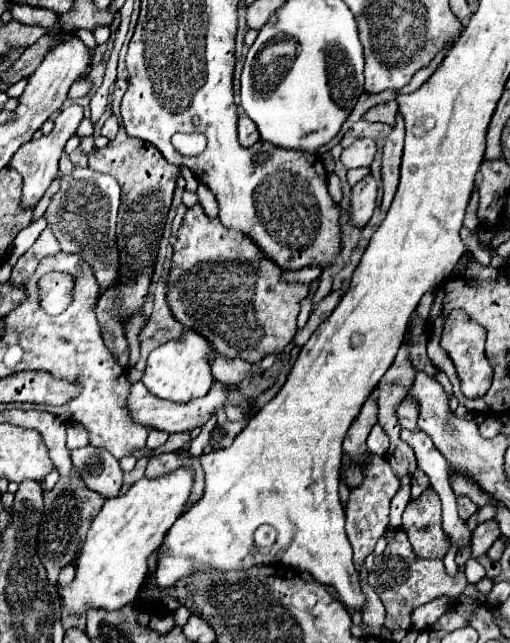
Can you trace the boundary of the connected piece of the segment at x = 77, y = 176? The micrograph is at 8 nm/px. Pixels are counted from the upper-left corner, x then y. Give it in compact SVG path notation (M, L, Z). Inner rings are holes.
M76 168L72 176L62 176L60 190L52 196L46 210L48 226L54 230L64 252L80 254L86 260L100 284L100 292L118 278L118 250L116 250L116 214L120 204L120 186L112 176L98 174L90 168Z

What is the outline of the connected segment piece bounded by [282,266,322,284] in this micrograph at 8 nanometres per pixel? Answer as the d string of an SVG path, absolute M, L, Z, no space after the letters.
M316 266L316 268L302 268L302 270L296 270L296 276L290 276L290 272L284 272L282 276L284 276L284 280L288 280L288 282L306 282L306 284L310 284L312 280L316 280L318 276L320 276L320 266Z

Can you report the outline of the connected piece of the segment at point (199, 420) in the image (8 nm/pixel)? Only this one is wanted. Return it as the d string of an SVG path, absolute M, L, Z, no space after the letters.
M218 380L212 384L210 392L200 398L200 400L190 400L188 404L176 404L176 402L168 402L168 400L160 400L158 396L152 396L152 392L148 392L148 388L144 388L142 382L136 382L132 384L130 388L130 398L128 398L128 408L130 408L130 414L132 418L138 422L138 424L144 424L144 426L152 426L154 430L164 430L168 434L172 432L190 432L194 430L196 426L204 426L208 422L208 418L212 418L212 414L216 414L224 402L228 400L228 394L230 394L230 388L226 384L220 384Z

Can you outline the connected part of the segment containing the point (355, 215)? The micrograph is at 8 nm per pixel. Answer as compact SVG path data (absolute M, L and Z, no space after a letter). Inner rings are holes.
M368 174L366 178L362 178L354 188L352 188L352 222L356 226L364 226L370 216L376 210L376 192L378 192L378 184L374 180L372 174Z

